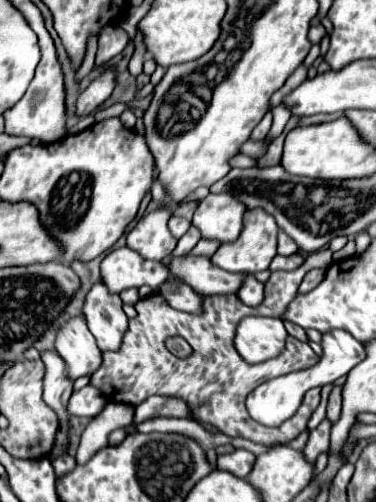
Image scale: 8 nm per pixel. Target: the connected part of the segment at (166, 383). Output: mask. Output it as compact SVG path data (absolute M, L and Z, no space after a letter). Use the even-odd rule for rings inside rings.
M325 247L309 255L305 263L293 271L273 271L271 279L265 283L265 299L255 309L243 305L237 295L205 297L203 315L191 315L171 309L171 305L167 305L165 297L159 293L151 293L149 297L139 299L135 303L137 317L129 321L129 329L123 337L121 349L115 353L103 353L103 367L99 367L93 373L93 387L103 391L107 401L117 401L127 405L139 405L151 395L183 399L191 409L191 419L213 425L215 429L219 429L229 437L243 437L265 447L293 441L305 429L311 413L319 405L319 391L309 391L307 397L303 397L303 405L297 409L297 413L279 427L265 427L253 421L245 409L245 397L257 385L269 379L313 367L319 361L319 355L313 353L307 342L300 342L288 336L285 349L279 357L269 359L265 363L247 365L243 363L241 357L237 357L233 349L233 337L239 321L245 315L281 317L287 311L287 305L297 297L297 289L305 273L315 267L329 267L331 263L333 263L333 251ZM167 337L183 337L191 345L193 353L185 359L175 357L165 347Z

